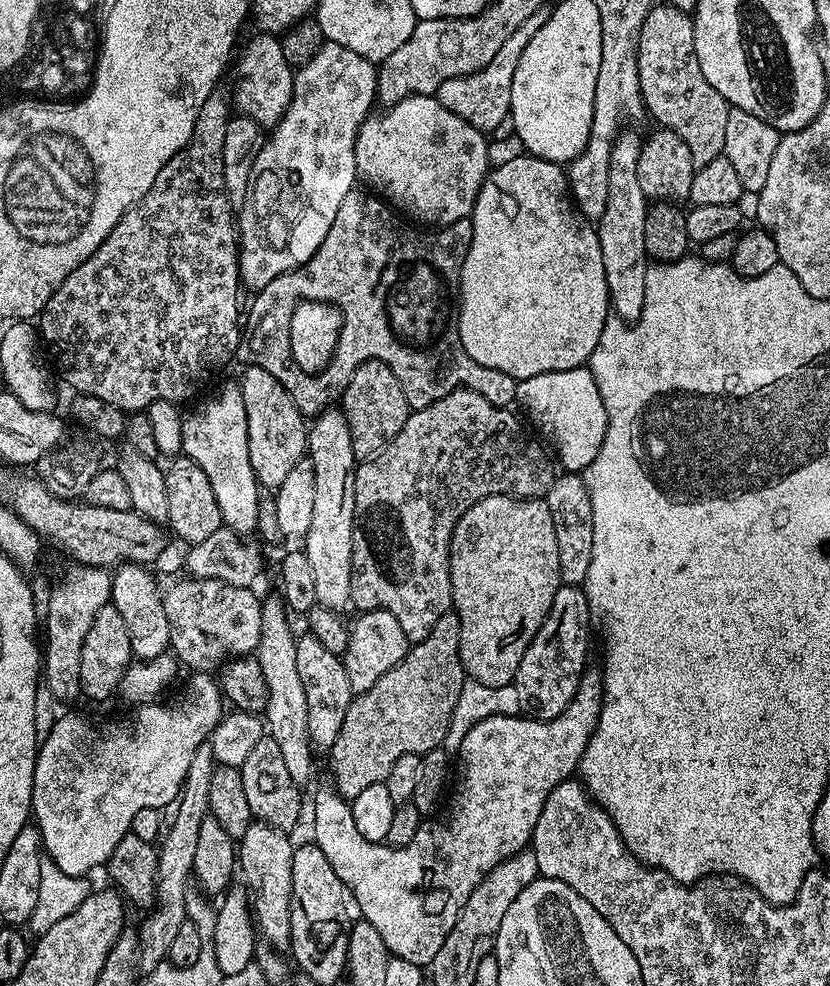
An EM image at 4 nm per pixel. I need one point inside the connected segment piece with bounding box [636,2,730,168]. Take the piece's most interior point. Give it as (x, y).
(671, 81)

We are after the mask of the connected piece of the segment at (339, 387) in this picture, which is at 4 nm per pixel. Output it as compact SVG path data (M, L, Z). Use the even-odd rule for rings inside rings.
M354 190L342 198L338 214L334 214L326 238L322 238L322 246L310 257L312 268L308 268L304 284L300 284L300 292L308 292L308 296L328 296L327 300L336 300L336 304L344 308L344 316L348 316L344 336L340 336L340 360L336 360L336 364L328 368L328 376L320 380L320 388L324 388L320 404L328 408L343 397L348 372L354 374L352 364L358 367L367 360L377 360L386 362L386 366L394 370L394 378L398 378L402 394L406 394L409 409L430 406L430 402L438 402L438 398L446 398L446 394L459 388L474 390L482 394L486 402L508 408L516 399L517 380L510 374L502 374L502 370L474 362L474 358L466 354L458 330L460 271L472 241L471 219L459 220L439 230L425 230L403 219L396 220L397 213L379 195L360 191Z

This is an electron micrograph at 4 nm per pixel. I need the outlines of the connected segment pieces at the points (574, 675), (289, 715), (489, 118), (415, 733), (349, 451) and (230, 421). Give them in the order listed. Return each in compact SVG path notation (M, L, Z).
M561 584L558 594L554 594L554 602L550 602L550 610L526 654L522 654L522 662L516 671L514 685L518 692L518 702L521 709L529 717L538 720L552 720L561 716L568 708L568 703L576 699L577 692L582 688L582 677L588 660L588 631L594 628L592 611L588 609L588 599L583 587L575 584Z
M273 594L260 605L262 634L254 653L258 666L262 666L262 678L266 682L266 706L262 719L266 725L267 735L278 742L278 751L286 762L290 778L301 786L307 786L312 780L312 755L314 749L308 741L306 726L306 690L302 690L302 678L298 678L296 665L297 633L292 633L290 613L281 597Z
M543 11L535 12L533 16L526 18L526 22L522 22L522 26L518 26L518 30L514 30L514 34L506 38L506 42L502 42L498 54L494 54L494 58L490 58L486 66L482 66L477 72L455 76L442 82L442 86L434 93L436 99L442 102L442 106L446 106L446 110L470 122L470 126L485 134L491 134L503 120L505 123L509 119L512 110L510 90L514 82L514 70L518 70L518 58L522 58L522 50L526 50L526 42L534 38L536 31L544 25L545 19Z
M450 610L442 614L438 622L434 622L434 630L430 630L425 640L415 641L409 647L404 660L398 662L394 670L386 670L386 674L382 674L382 678L378 678L370 690L353 695L346 718L342 721L342 730L338 730L338 738L334 738L334 746L330 750L331 783L336 795L350 802L362 794L366 786L383 784L390 774L390 766L394 766L402 754L425 754L432 748L441 747L465 681L464 667L460 661L460 623L455 611Z
M329 407L311 421L306 459L312 464L314 472L315 497L314 514L311 515L308 533L302 539L302 550L310 561L316 603L327 608L344 610L350 604L354 546L354 478L358 461L350 438L350 426L339 407Z
M239 383L222 385L217 392L210 393L197 408L183 413L182 452L198 462L198 466L202 466L202 471L206 473L206 478L210 478L210 487L214 490L218 510L224 519L223 527L241 534L255 533L262 505L262 490L256 483L254 466L250 466L246 406L242 402Z

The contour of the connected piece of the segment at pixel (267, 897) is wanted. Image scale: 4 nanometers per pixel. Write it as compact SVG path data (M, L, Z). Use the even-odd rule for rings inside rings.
M253 822L244 837L238 840L238 868L244 871L242 884L250 897L254 922L261 937L277 950L284 950L292 943L290 938L290 866L293 841L289 833L280 832L268 824Z

